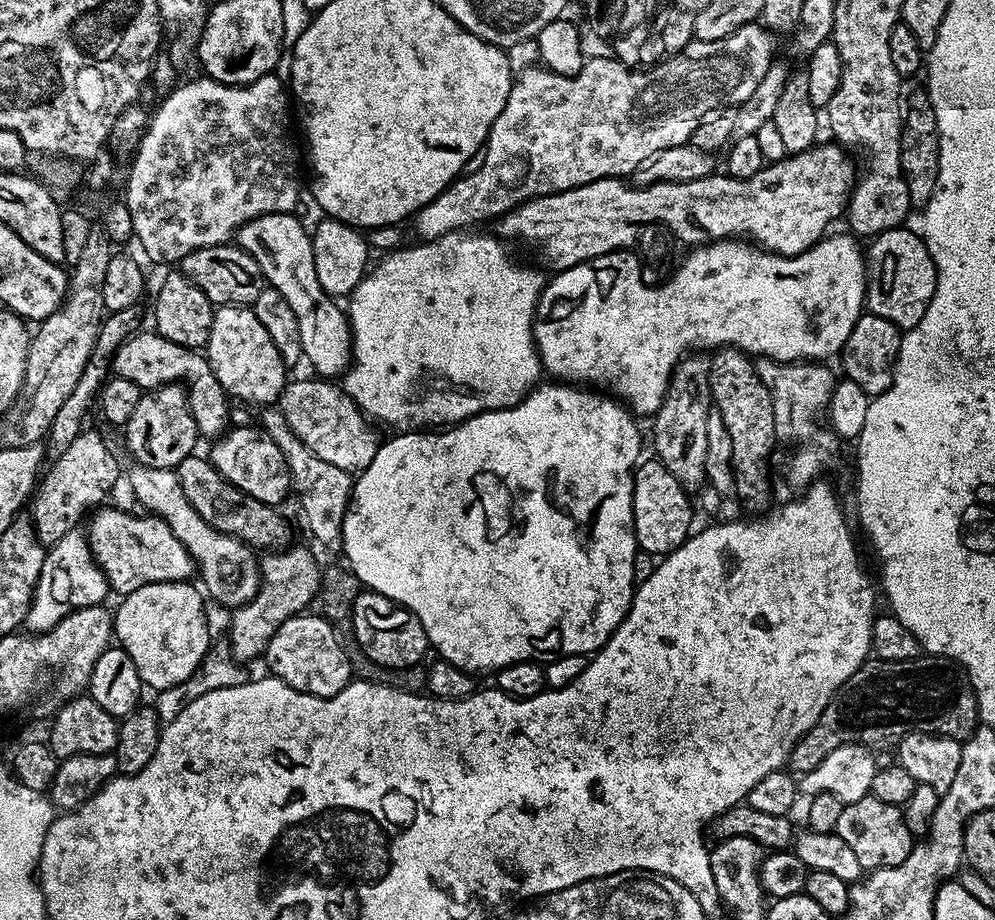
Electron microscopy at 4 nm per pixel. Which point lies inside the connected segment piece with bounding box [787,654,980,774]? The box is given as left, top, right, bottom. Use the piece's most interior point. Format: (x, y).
(884, 701)

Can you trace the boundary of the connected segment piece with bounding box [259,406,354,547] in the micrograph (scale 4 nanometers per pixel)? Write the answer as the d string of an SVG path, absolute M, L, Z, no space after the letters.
M268 406L263 409L259 423L265 432L282 450L286 458L288 475L293 488L300 498L300 506L304 520L311 534L326 546L339 547L341 545L341 524L345 518L345 512L352 497L353 475L344 470L338 470L338 466L333 466L331 462L322 462L310 446L306 446L290 430L286 418L280 413L279 407Z

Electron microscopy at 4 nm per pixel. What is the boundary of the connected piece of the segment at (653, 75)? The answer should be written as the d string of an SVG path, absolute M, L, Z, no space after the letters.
M753 22L721 40L693 39L675 56L653 63L649 72L635 72L632 69L635 67L613 57L585 59L577 76L560 76L544 66L524 69L513 79L506 106L502 106L502 114L498 114L490 130L479 161L480 168L465 171L445 192L416 213L414 223L420 235L417 237L424 242L437 240L457 230L483 225L480 224L483 220L495 221L517 204L538 196L586 186L595 180L631 177L634 169L650 158L650 154L689 143L701 120L721 108L745 104L754 90L758 90L758 82L766 78L766 70L773 66L776 44L772 39L773 33L763 23Z

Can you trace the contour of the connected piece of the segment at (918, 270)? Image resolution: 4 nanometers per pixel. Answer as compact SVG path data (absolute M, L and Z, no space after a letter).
M901 226L871 237L869 244L872 245L866 248L867 311L878 318L886 318L886 322L901 330L918 326L936 289L936 263L930 258L923 235L919 231L911 232L908 226Z

